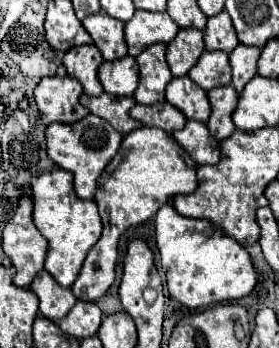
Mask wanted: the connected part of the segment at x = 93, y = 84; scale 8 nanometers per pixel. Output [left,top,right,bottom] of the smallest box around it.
[63,44,103,96]

